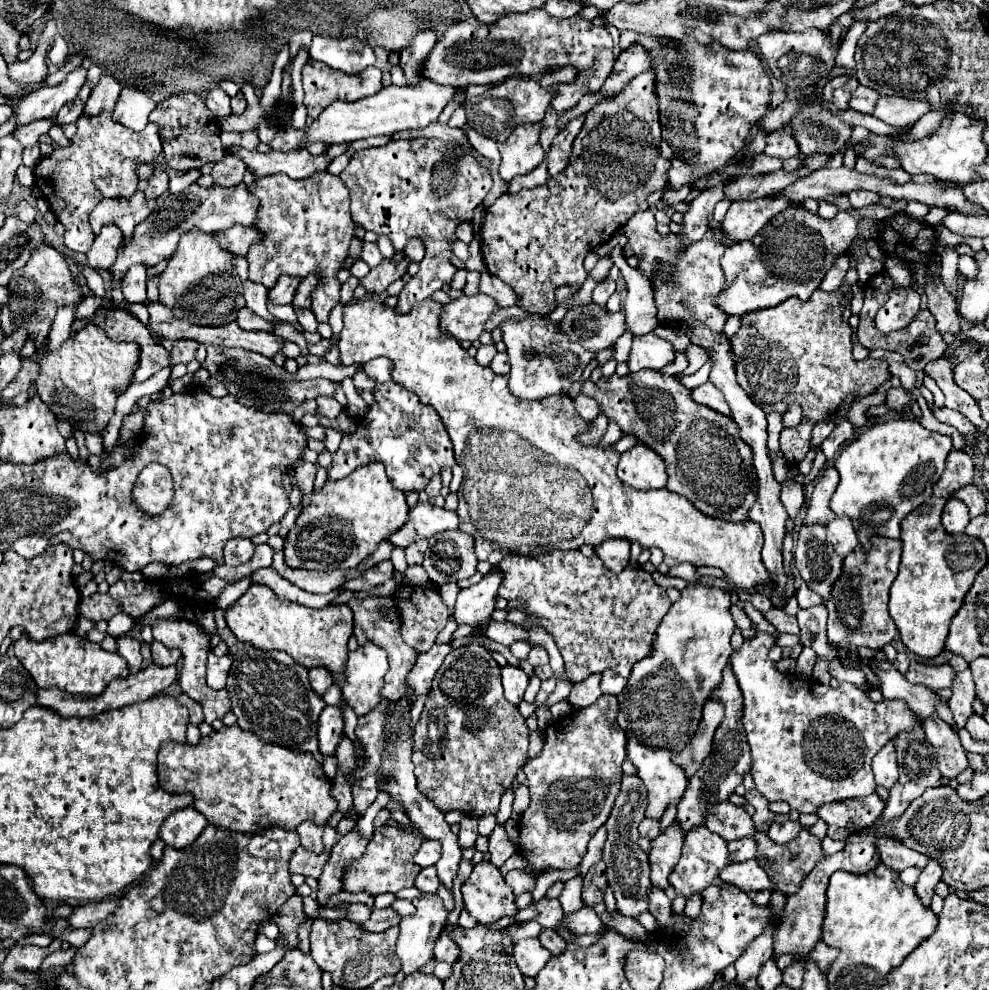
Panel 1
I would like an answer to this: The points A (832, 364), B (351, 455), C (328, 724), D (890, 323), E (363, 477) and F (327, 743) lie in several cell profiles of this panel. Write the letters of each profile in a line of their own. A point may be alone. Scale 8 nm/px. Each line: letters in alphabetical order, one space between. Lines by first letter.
A
B
C F
D
E

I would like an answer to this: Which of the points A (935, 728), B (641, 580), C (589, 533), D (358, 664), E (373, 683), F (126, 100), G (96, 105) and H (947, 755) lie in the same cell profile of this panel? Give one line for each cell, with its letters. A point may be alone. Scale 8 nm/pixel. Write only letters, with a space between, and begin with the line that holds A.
A H
B
C
D E
F
G

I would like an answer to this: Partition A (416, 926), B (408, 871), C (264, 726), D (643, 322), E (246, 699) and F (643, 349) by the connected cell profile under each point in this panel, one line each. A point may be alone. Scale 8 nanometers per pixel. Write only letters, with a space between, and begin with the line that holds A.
A
B
C E
D
F

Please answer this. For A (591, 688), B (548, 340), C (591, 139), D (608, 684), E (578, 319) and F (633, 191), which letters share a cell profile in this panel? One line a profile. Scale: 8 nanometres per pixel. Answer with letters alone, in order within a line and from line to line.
A
B
C F
D
E

